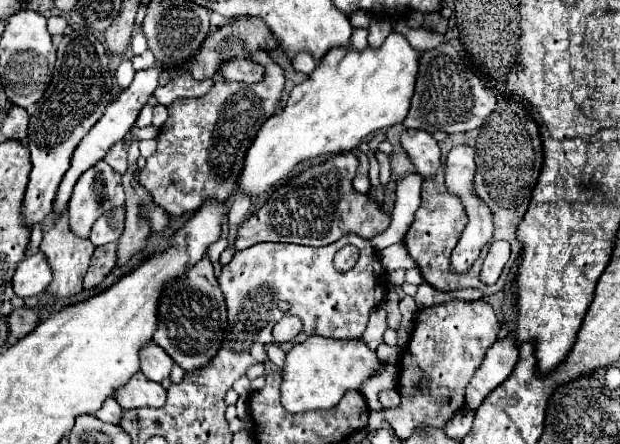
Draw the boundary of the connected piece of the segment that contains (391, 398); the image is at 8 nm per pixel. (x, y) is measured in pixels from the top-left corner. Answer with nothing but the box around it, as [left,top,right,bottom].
[379,389,399,409]

